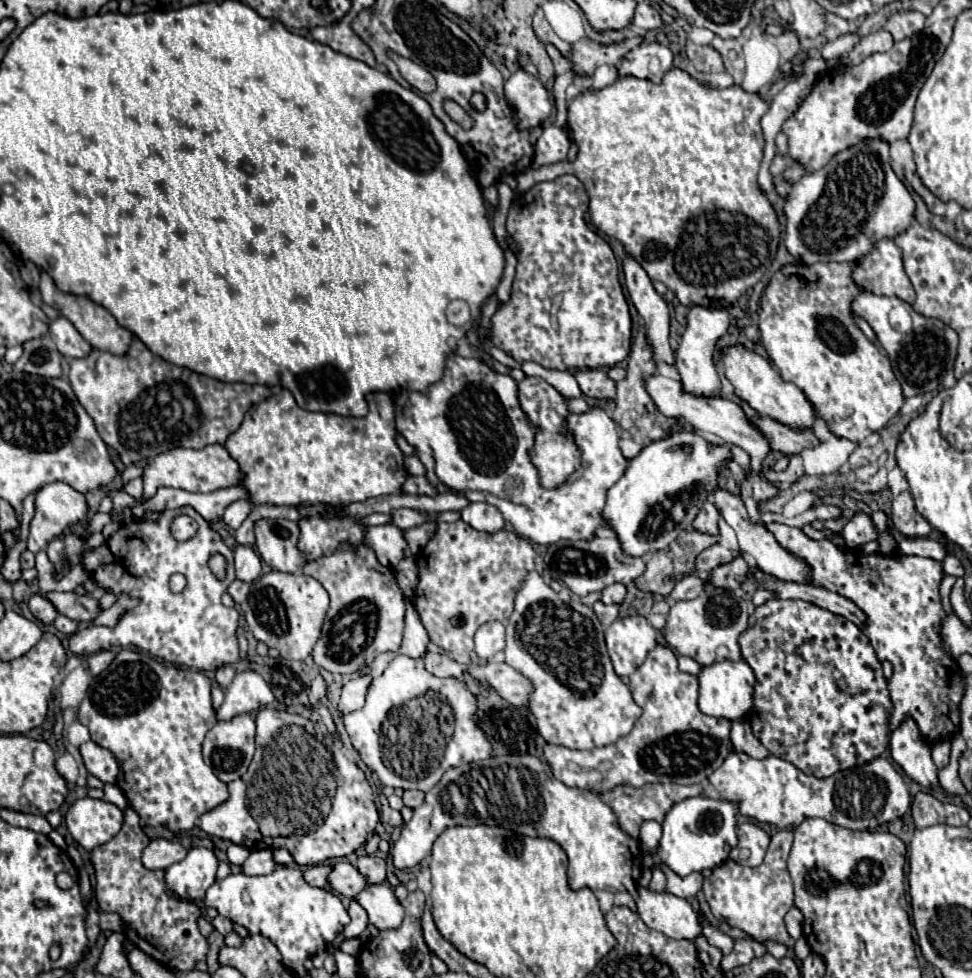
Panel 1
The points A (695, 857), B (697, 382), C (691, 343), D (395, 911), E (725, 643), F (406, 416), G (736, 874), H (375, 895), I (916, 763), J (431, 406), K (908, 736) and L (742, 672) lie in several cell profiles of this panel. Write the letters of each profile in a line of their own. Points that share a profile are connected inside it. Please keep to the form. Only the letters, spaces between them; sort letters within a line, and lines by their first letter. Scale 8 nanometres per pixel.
A
B C
D H
E
F J
G
I K
L

